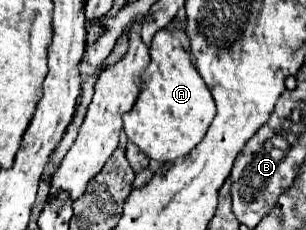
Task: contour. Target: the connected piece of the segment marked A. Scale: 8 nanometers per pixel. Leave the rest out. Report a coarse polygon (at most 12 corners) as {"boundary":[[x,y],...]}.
{"boundary":[[165,29],[129,141],[161,163],[205,137],[215,101],[181,41]]}

